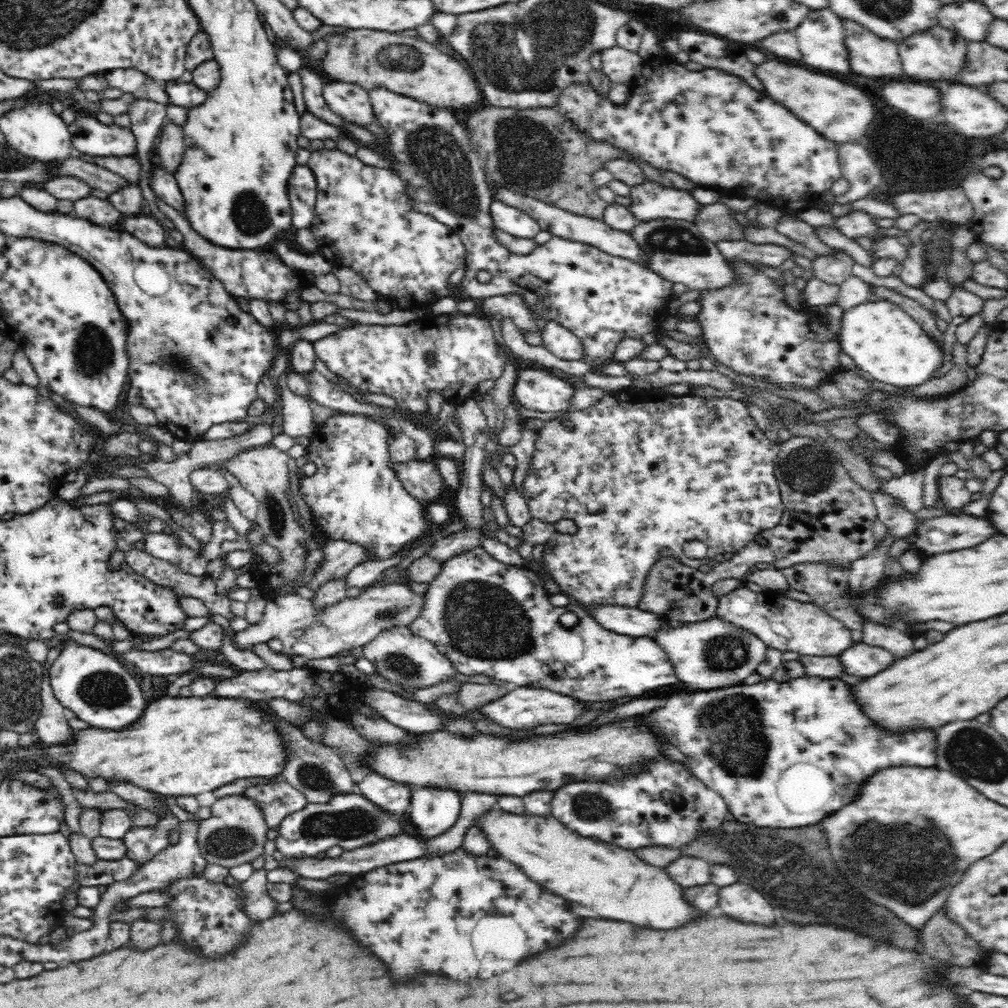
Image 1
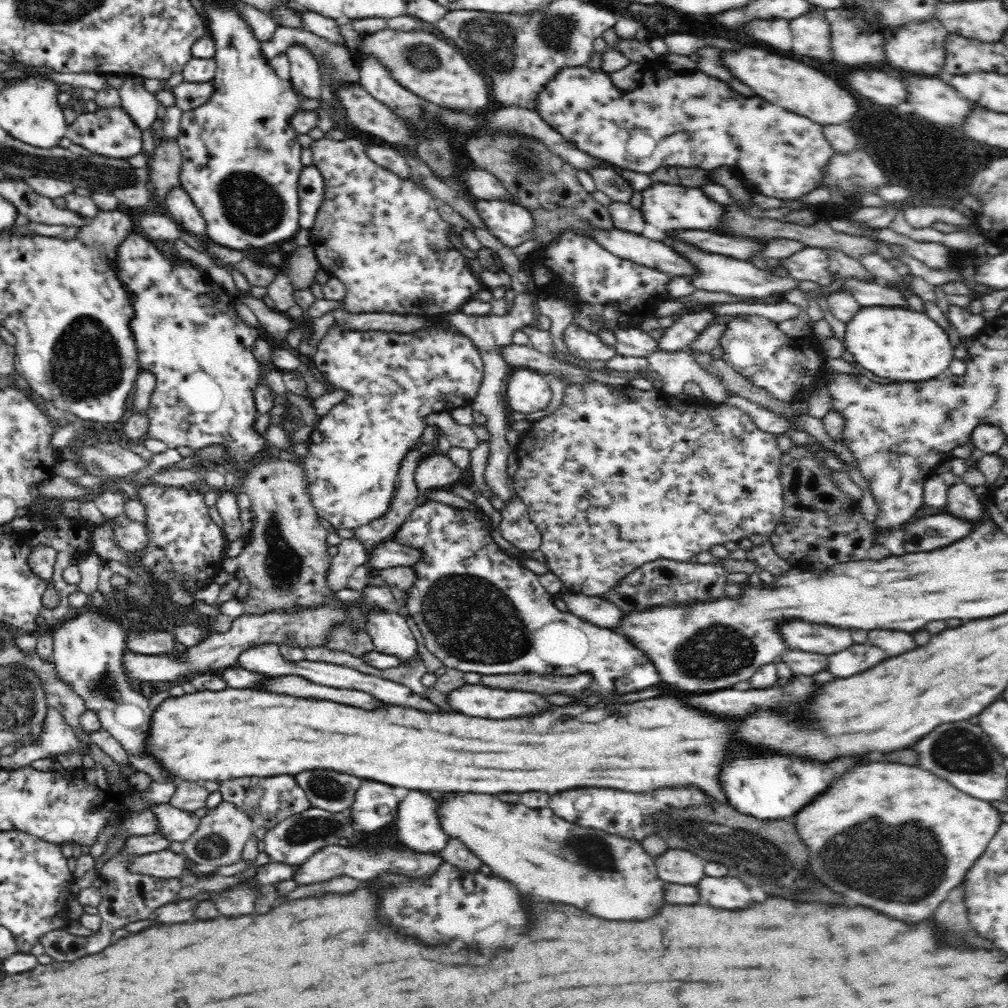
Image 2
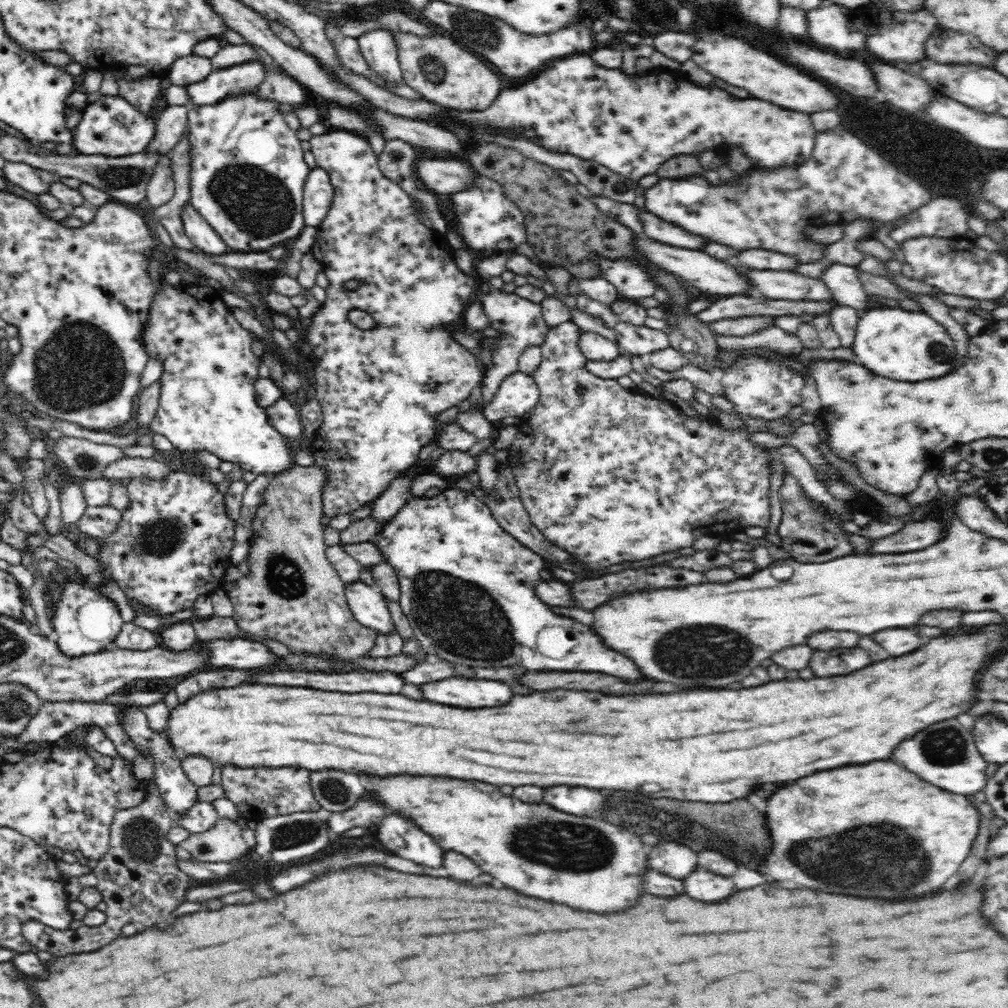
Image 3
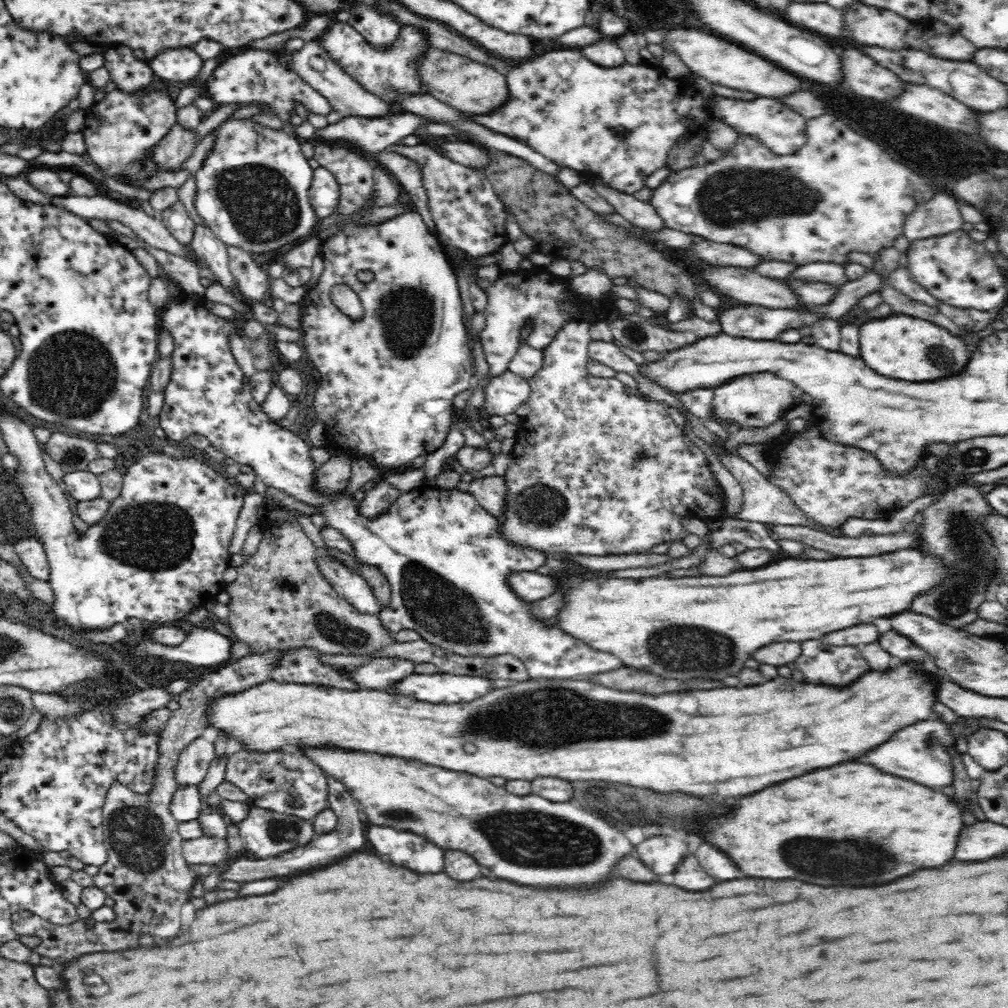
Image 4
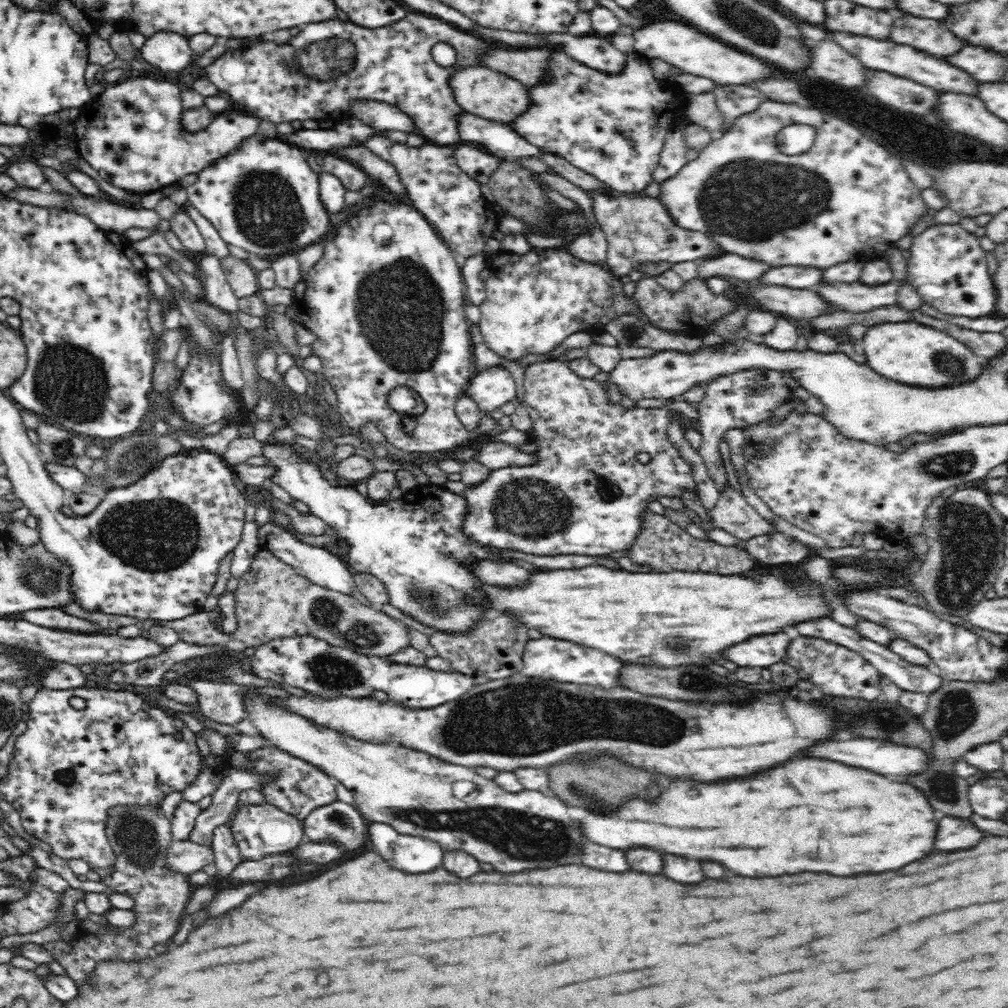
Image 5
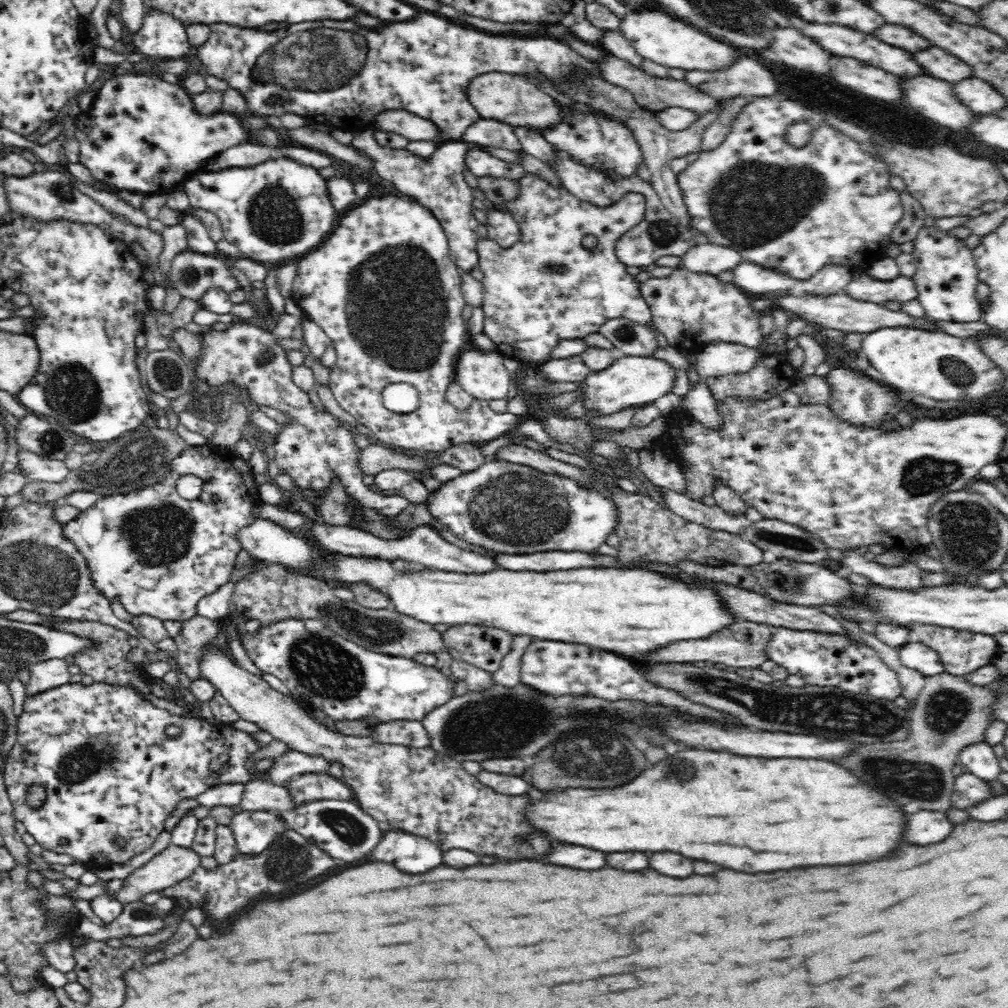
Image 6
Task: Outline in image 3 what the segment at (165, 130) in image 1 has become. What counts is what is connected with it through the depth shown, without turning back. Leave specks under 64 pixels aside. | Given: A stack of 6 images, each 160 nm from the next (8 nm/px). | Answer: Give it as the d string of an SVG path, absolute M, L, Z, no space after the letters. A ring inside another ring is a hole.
M167 154L160 155L158 162L156 162L156 168L154 168L154 172L152 172L147 184L146 198L148 199L148 204L154 209L158 208L158 206L170 202L174 193L175 182L171 169L171 158Z

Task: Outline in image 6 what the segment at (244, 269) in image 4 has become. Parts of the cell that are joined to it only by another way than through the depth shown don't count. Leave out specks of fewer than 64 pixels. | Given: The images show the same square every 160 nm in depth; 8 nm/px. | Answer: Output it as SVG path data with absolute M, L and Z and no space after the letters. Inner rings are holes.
M185 250L174 259L172 272L170 272L170 276L166 278L166 281L168 281L168 285L173 284L174 287L178 288L178 292L181 293L183 298L194 301L199 301L204 292L212 287L223 288L229 293L234 292L234 290L238 290L241 287L232 272L226 268L226 265L224 258L220 255L202 255Z

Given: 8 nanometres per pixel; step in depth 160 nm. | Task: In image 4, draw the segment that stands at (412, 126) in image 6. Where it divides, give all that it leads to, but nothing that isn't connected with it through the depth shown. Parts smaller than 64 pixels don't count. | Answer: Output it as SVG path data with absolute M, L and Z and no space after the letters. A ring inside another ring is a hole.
M315 40L305 42L299 51L294 51L287 66L298 73L314 90L319 91L320 95L328 99L332 110L336 110L341 116L374 118L390 114L390 106L384 102L384 99L372 94L354 80L340 64L321 49L320 44Z

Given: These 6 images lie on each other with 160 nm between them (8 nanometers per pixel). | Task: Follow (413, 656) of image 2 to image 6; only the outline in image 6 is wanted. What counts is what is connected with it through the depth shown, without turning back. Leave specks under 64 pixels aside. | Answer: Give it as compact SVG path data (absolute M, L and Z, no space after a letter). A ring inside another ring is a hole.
M257 519L245 526L237 532L237 540L241 542L241 548L260 561L284 566L304 567L316 558L316 552L320 552L312 541L306 544L289 529L268 519Z

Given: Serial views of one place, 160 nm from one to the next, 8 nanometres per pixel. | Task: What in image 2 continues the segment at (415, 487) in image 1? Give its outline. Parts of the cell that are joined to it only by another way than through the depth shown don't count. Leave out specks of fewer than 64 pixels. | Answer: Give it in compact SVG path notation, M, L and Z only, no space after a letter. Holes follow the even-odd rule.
M433 452L425 459L422 458L414 468L414 481L418 493L426 496L432 490L446 489L460 478L460 472L446 454Z

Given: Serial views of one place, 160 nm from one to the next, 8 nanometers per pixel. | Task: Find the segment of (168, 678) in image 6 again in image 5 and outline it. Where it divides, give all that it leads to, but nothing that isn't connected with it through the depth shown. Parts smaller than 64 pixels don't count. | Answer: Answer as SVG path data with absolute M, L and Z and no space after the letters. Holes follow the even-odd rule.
M260 549L254 560L250 570L239 577L238 586L233 591L237 628L232 633L214 628L210 616L204 610L178 620L154 621L154 625L173 628L184 642L200 646L222 644L238 654L250 647L256 650L272 639L299 635L313 635L332 646L383 658L410 647L407 626L376 607L368 607L352 595L314 584L273 556L268 549Z

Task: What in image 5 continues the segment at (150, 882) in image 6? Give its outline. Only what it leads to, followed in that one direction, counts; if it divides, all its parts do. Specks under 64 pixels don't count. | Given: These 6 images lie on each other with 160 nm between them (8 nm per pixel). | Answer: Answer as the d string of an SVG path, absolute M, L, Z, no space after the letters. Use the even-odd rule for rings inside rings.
M174 839L168 850L167 867L188 876L190 873L200 871L206 864L212 864L215 856L212 846L196 844L190 839Z

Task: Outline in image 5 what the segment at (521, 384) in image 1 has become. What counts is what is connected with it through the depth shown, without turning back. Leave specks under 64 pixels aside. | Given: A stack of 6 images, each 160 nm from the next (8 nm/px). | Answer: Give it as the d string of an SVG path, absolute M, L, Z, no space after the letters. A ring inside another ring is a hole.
M490 368L490 370L484 370L480 374L476 374L468 385L465 392L472 400L476 401L476 404L485 412L500 409L506 402L516 399L516 384L512 374L507 368Z

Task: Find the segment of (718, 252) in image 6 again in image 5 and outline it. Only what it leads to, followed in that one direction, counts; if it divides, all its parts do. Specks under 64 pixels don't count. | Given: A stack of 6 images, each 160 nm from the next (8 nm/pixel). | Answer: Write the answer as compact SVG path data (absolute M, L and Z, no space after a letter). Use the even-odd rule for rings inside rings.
M726 253L720 257L710 257L710 260L699 260L697 265L700 277L705 279L732 277L748 282L759 281L770 270L774 270L774 267L770 267L764 262L737 256L735 253Z

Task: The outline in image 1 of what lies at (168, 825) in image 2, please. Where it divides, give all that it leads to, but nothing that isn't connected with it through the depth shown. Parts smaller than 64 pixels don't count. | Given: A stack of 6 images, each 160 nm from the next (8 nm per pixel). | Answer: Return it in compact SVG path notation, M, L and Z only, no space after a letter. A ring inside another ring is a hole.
M170 813L165 817L160 817L155 827L133 827L122 838L126 846L126 858L139 865L150 862L156 854L165 850L170 842L170 830L178 829L180 821Z

